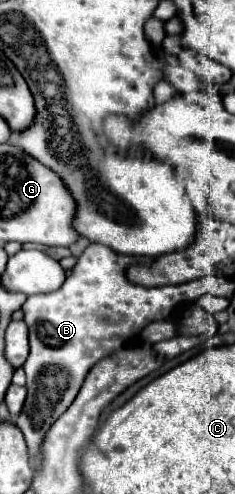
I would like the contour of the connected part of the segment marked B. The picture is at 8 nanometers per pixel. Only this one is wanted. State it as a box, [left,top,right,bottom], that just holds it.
[16,244,214,464]

